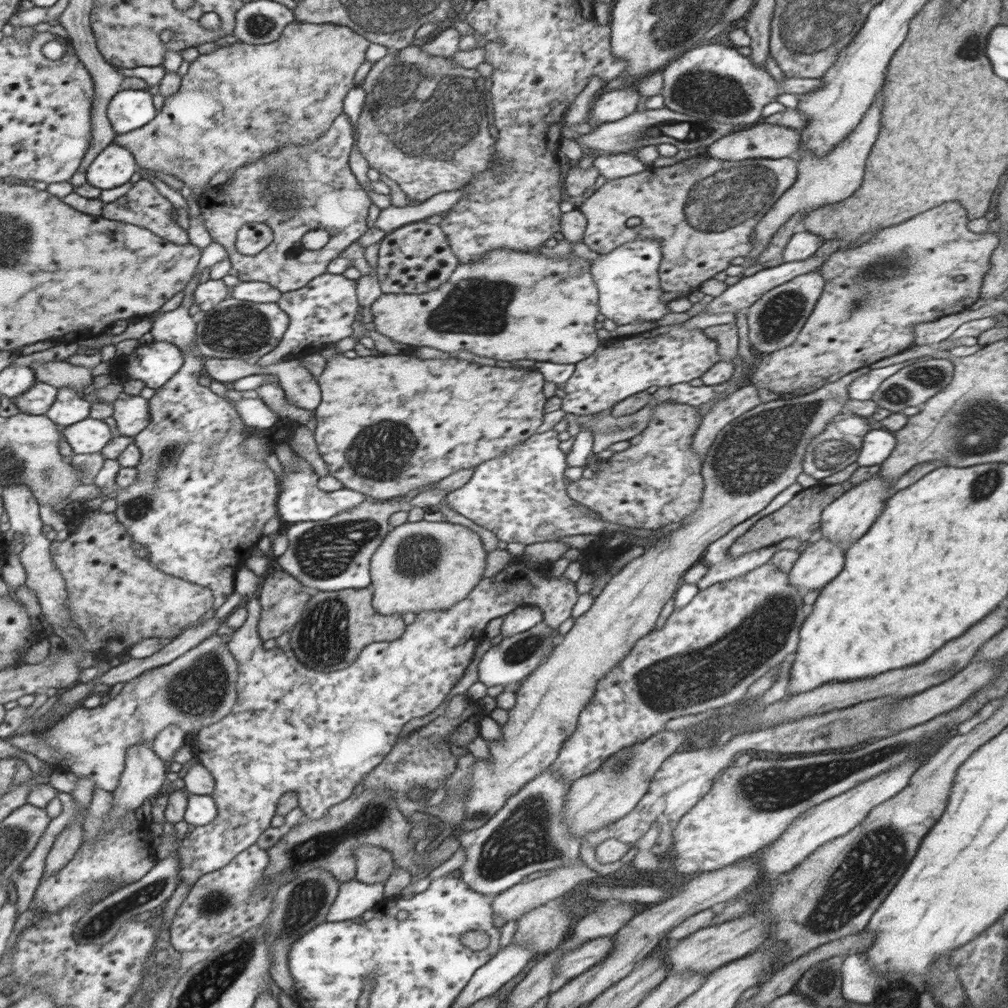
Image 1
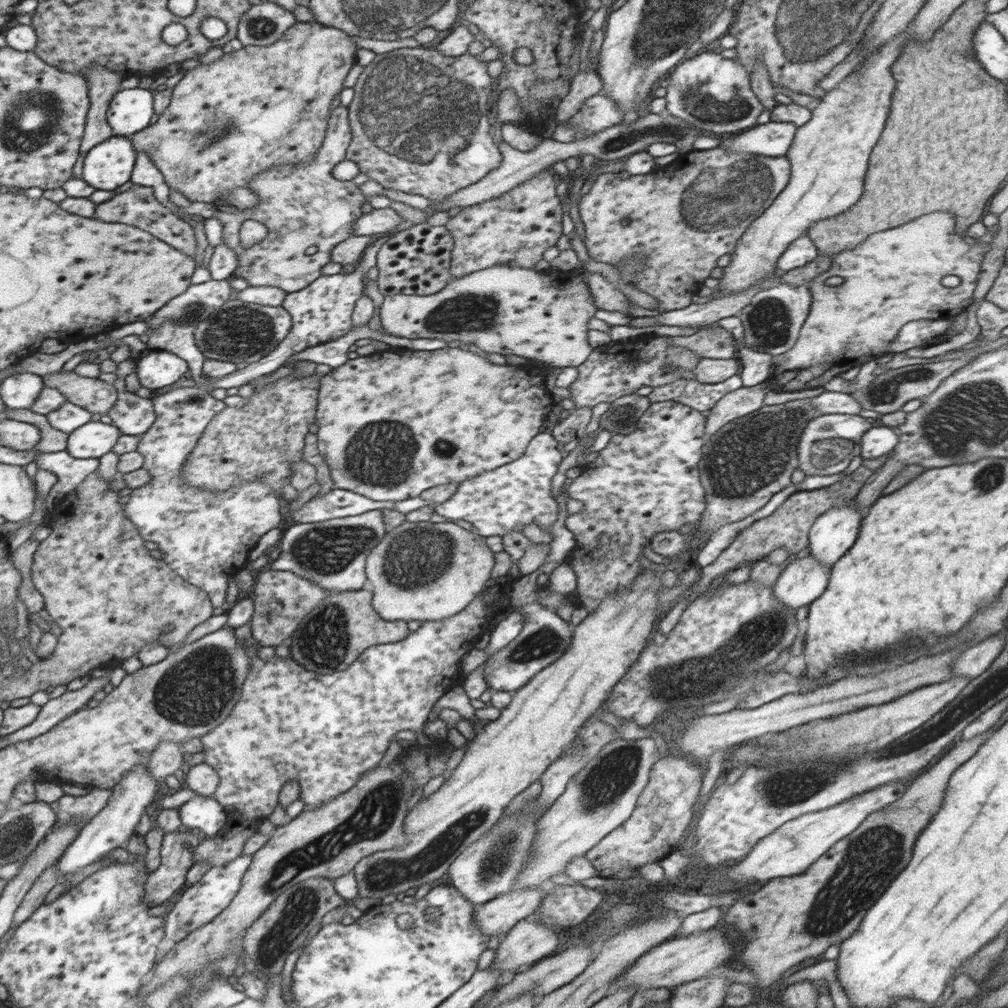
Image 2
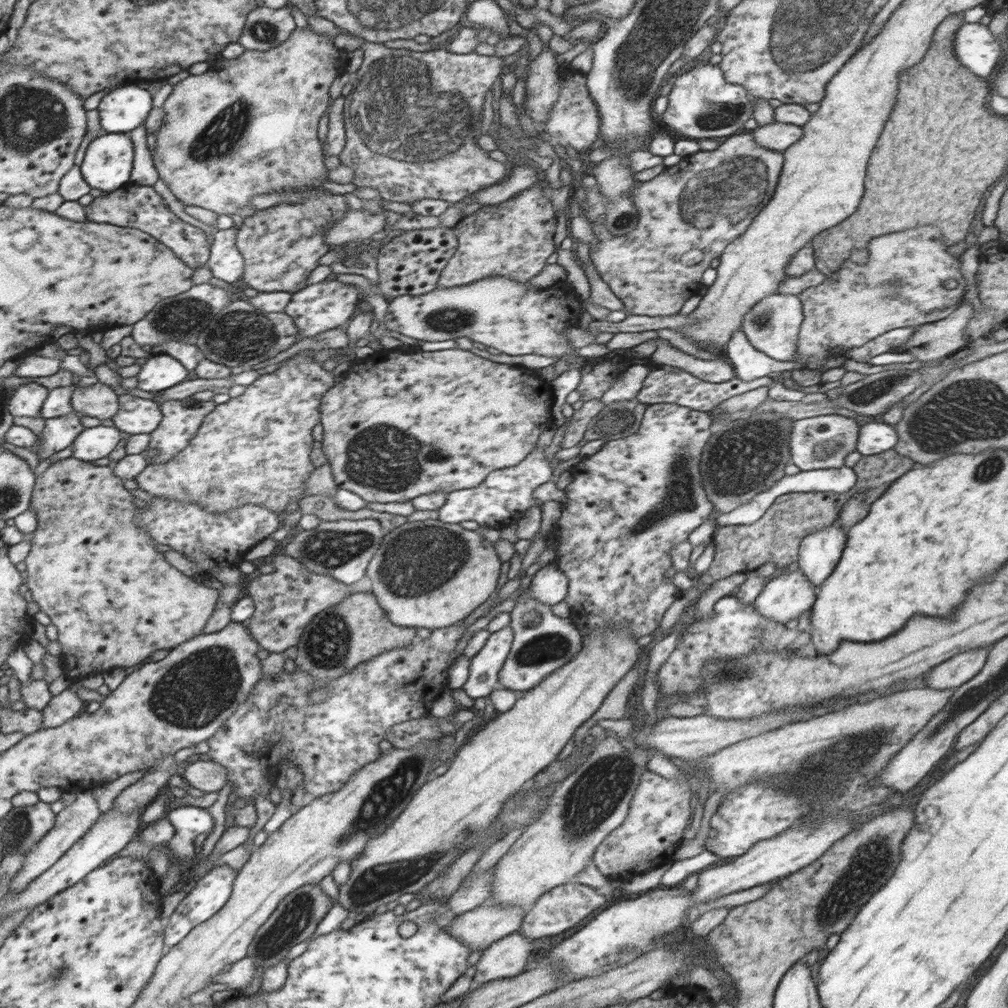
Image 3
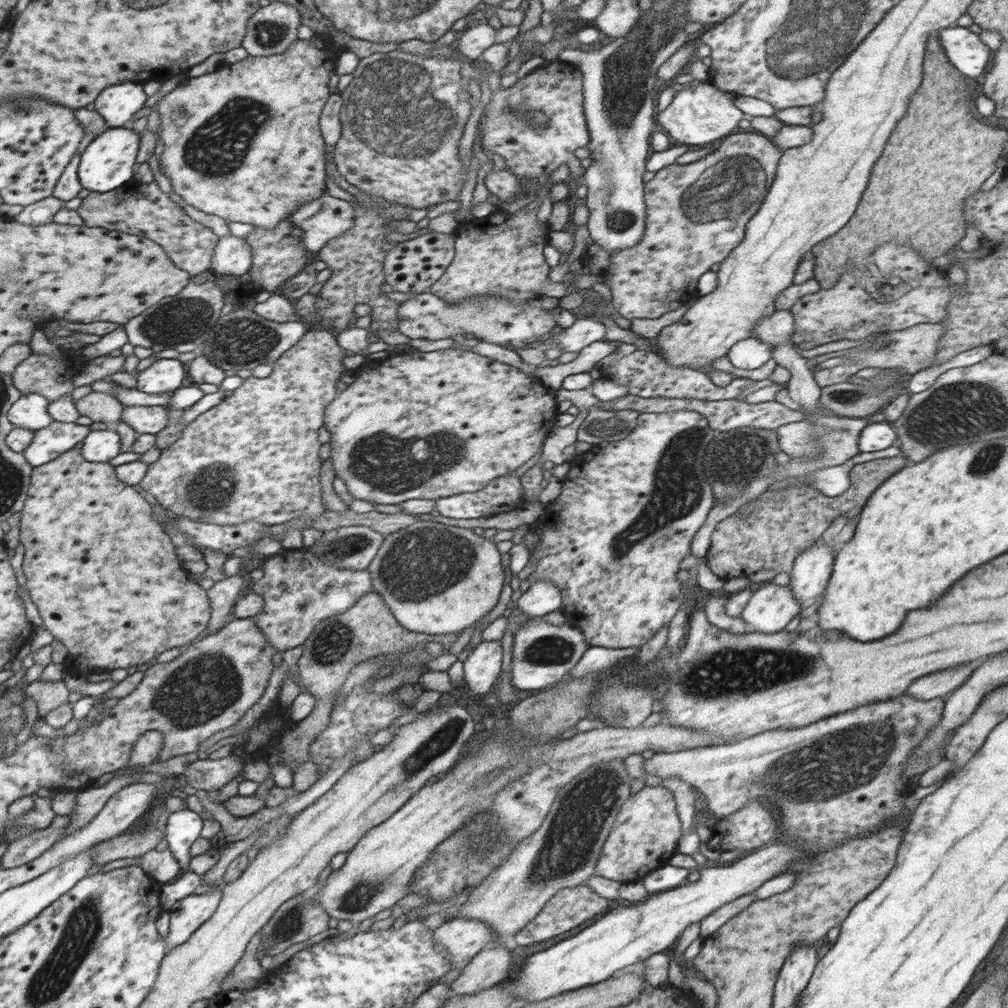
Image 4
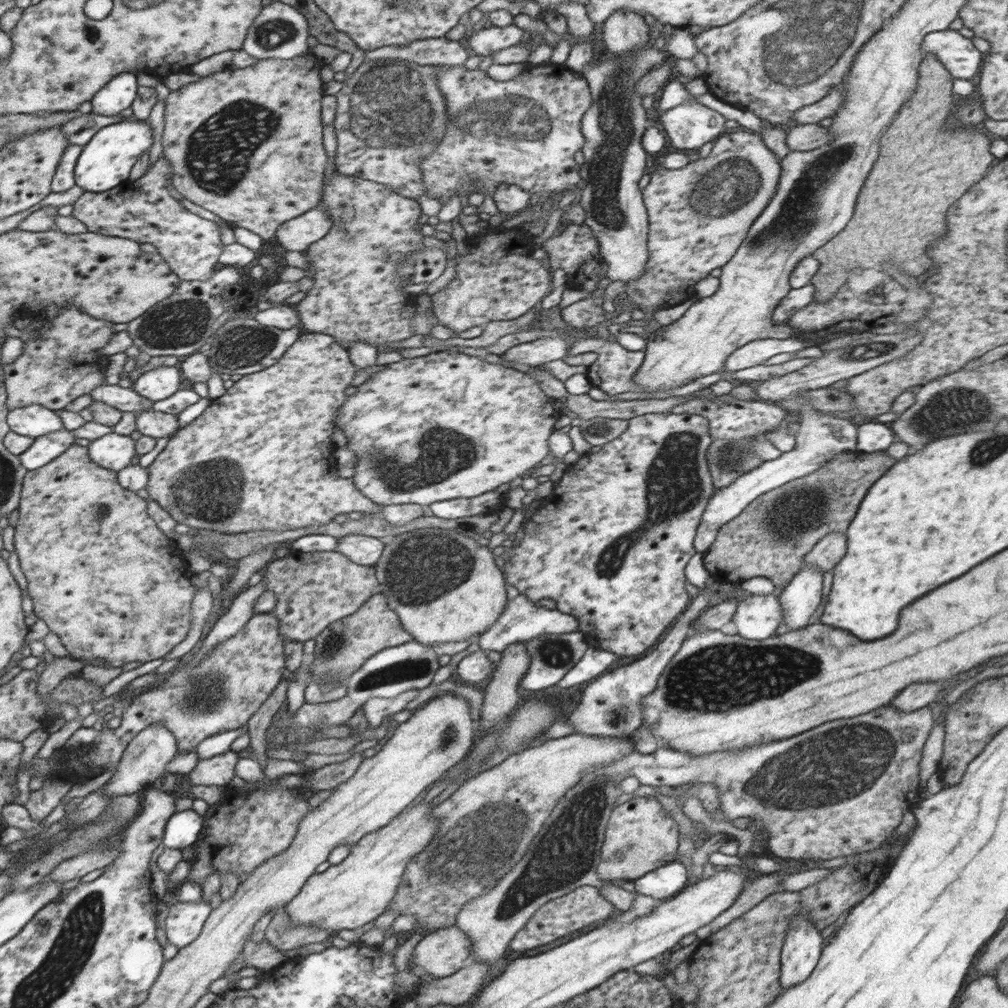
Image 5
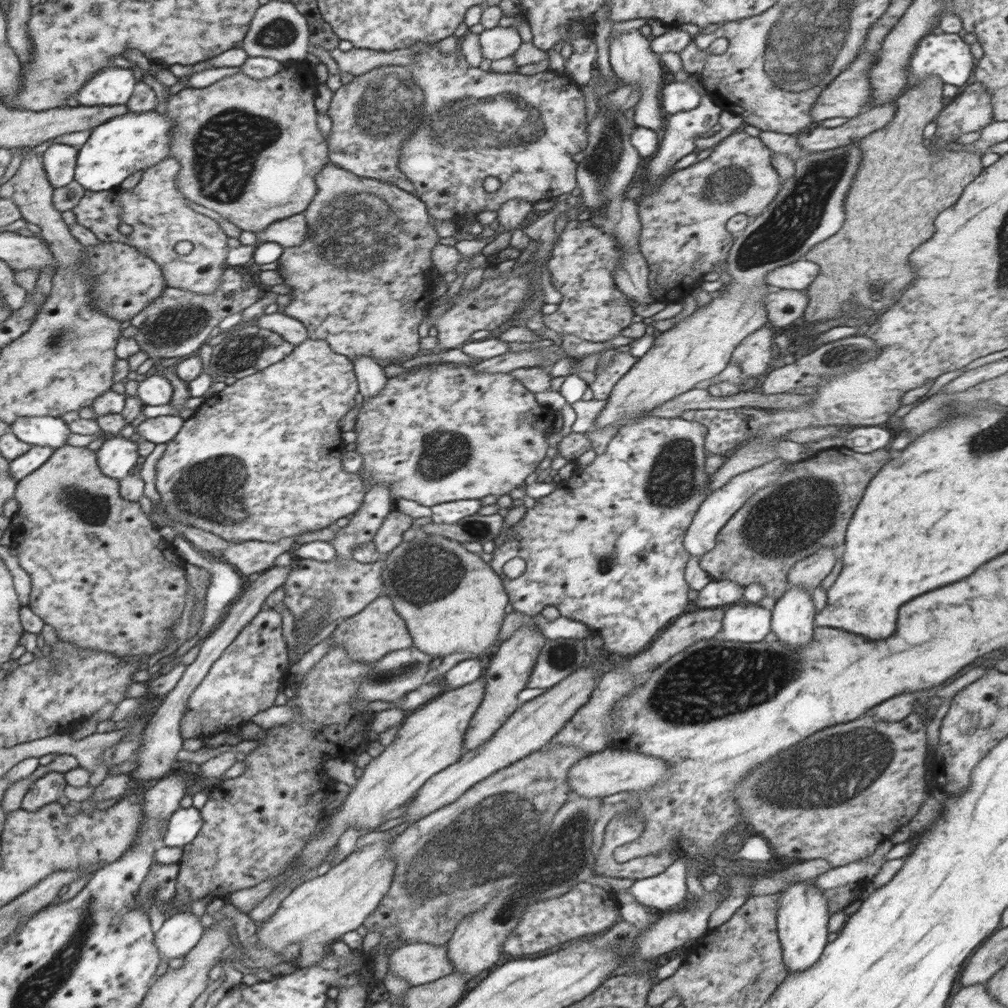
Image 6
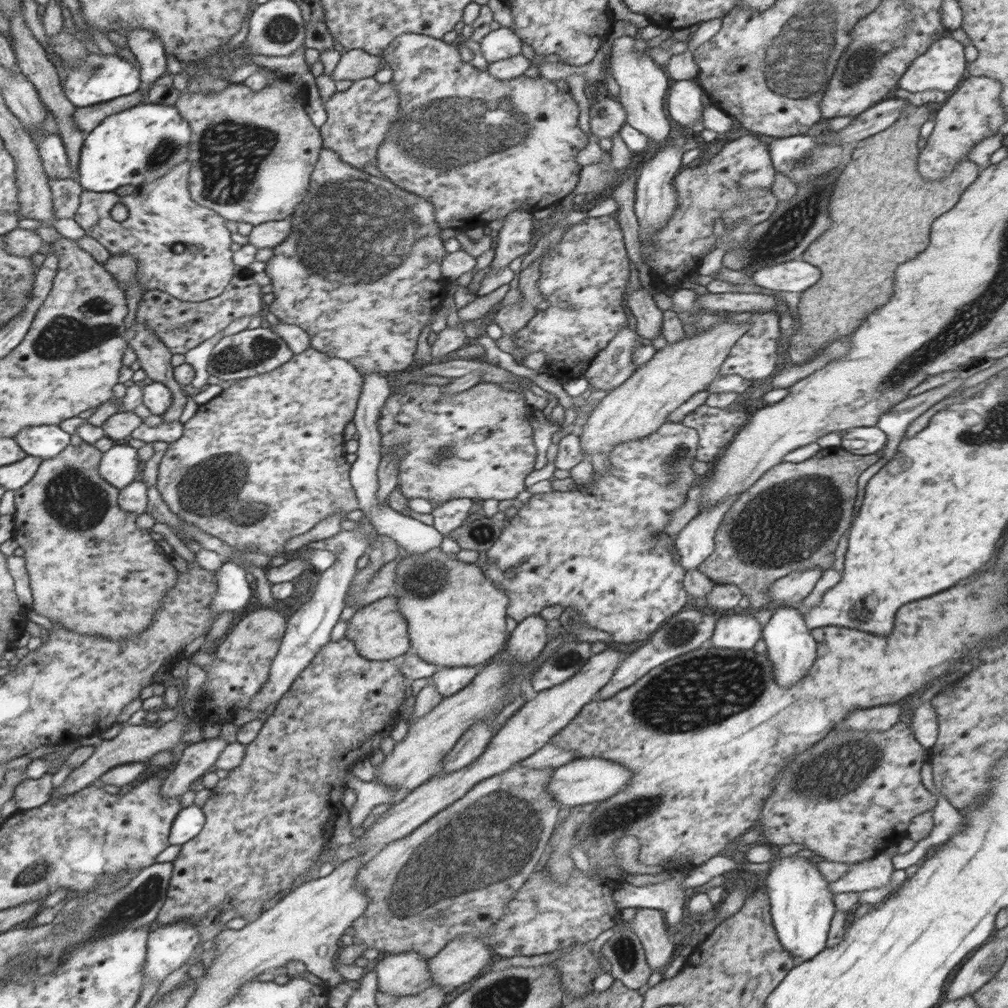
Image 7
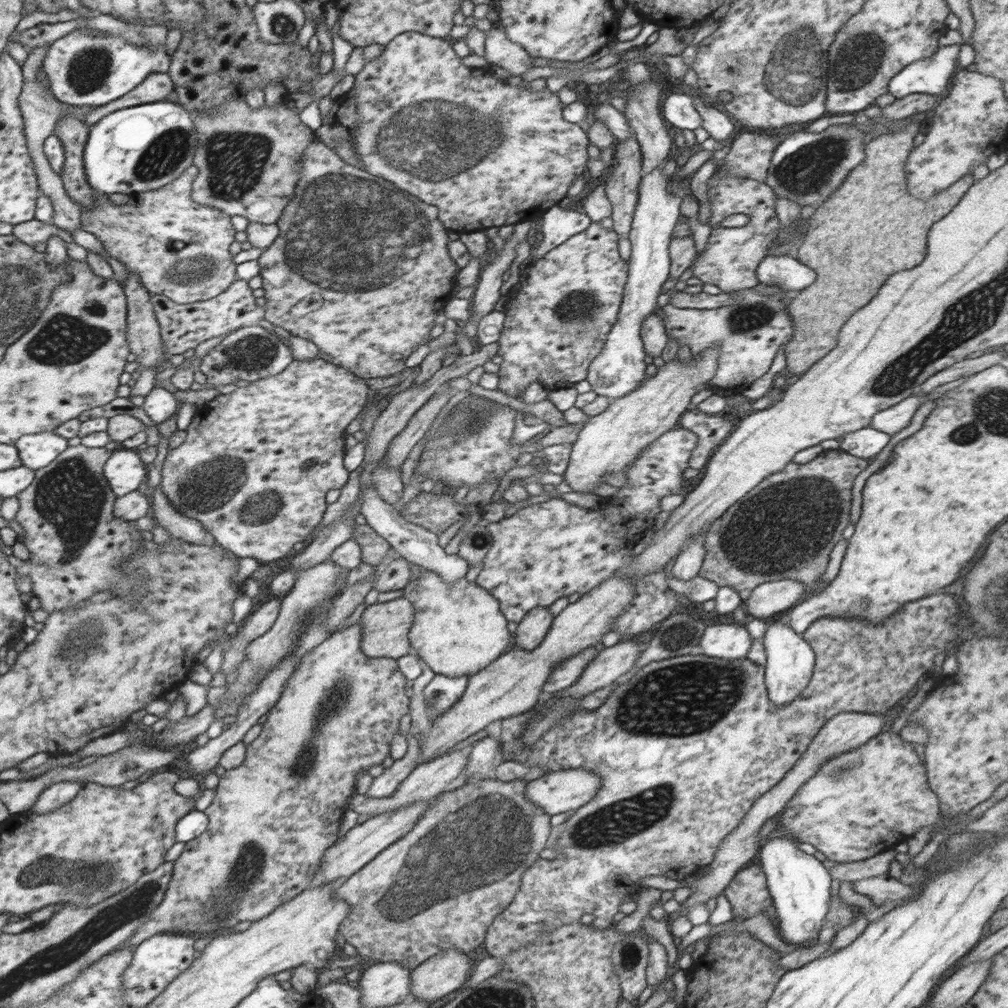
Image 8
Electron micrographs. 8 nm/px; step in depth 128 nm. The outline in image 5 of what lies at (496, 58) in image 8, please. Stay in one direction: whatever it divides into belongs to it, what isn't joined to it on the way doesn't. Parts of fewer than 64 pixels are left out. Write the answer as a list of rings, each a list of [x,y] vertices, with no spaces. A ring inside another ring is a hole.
[[[516,25],[484,27],[472,33],[468,39],[468,50],[482,58],[492,56],[498,50],[520,45],[524,35],[524,31]]]

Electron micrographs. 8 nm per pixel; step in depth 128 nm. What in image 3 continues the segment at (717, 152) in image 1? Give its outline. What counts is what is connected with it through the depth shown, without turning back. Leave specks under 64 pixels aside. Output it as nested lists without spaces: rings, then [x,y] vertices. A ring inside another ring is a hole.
[[[778,122],[759,126],[752,130],[752,136],[758,146],[780,152],[796,143],[802,137],[802,133],[804,133],[802,127]]]

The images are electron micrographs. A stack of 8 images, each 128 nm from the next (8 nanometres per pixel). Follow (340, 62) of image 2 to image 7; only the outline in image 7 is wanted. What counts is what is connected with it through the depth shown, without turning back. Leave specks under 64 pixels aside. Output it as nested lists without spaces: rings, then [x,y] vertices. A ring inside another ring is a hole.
[[[286,78],[257,92],[243,83],[229,84],[221,92],[191,94],[183,91],[175,108],[191,128],[192,144],[188,150],[188,160],[192,164],[191,197],[226,220],[248,222],[252,226],[290,217],[308,195],[310,176],[323,148],[321,131],[306,113],[307,100],[307,88]]]

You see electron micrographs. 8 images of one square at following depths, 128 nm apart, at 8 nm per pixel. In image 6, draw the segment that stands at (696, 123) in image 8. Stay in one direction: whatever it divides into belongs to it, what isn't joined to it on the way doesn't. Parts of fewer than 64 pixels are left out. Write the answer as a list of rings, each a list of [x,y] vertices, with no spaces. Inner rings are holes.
[[[691,76],[689,83],[672,82],[664,86],[662,90],[662,109],[670,115],[696,109],[701,100],[698,90],[693,86],[696,80],[700,80],[700,78]]]

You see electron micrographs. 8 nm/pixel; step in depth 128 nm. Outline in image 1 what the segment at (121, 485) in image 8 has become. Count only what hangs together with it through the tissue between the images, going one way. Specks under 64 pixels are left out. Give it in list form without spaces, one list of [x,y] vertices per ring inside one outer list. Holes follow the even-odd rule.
[[[86,417],[64,427],[66,442],[72,447],[73,454],[101,452],[107,446],[112,433],[108,424],[102,420]]]

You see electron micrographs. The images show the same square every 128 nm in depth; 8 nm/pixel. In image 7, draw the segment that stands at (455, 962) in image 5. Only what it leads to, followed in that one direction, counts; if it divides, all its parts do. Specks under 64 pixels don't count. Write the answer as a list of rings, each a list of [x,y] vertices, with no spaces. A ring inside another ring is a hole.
[[[418,951],[382,955],[370,969],[376,971],[377,989],[390,995],[414,995],[433,985],[428,959]]]

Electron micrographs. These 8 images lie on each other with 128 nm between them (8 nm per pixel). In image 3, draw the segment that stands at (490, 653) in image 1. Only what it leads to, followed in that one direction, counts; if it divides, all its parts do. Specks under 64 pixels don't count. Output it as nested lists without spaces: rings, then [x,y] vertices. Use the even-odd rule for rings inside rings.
[[[527,578],[522,587],[513,595],[516,603],[511,612],[514,629],[512,648],[499,671],[498,681],[508,690],[527,691],[540,684],[546,676],[564,667],[582,649],[582,637],[579,628],[567,618],[552,613],[548,604],[541,604],[529,594],[530,581]]]

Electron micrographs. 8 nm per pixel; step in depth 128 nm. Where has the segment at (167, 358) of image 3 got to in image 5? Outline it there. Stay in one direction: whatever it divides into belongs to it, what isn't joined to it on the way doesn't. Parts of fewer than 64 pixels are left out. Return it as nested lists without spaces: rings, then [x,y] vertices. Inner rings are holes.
[[[178,365],[160,366],[146,371],[133,383],[133,389],[140,395],[158,402],[180,390],[182,372]]]

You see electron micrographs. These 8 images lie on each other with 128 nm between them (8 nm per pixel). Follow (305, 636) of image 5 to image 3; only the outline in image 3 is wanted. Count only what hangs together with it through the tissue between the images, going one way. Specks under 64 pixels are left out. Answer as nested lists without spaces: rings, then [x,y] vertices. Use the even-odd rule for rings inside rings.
[[[285,555],[275,556],[272,564],[275,567],[273,572],[252,578],[250,586],[248,586],[248,597],[254,602],[255,612],[246,623],[250,628],[252,636],[259,642],[259,646],[271,653],[284,652],[284,650],[291,646],[297,646],[300,637],[304,634],[304,627],[312,622],[316,615],[334,607],[344,598],[351,595],[350,584],[342,584],[342,582],[332,578],[313,574],[306,567],[301,566],[300,562],[291,557]]]

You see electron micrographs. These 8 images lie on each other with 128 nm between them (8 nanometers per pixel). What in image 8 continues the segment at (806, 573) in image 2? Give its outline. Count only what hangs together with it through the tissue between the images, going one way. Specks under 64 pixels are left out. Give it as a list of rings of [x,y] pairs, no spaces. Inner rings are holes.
[[[718,624],[707,626],[699,642],[699,651],[711,658],[739,660],[745,658],[753,639],[745,626]]]

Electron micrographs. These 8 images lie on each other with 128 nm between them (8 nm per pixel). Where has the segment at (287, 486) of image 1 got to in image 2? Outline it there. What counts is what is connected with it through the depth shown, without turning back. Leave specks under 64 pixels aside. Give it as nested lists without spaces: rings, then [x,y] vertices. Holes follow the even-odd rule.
[[[332,489],[324,496],[313,497],[304,502],[290,518],[299,524],[324,522],[332,518],[356,516],[371,510],[387,510],[393,508],[396,501],[377,501],[356,492],[344,489]]]

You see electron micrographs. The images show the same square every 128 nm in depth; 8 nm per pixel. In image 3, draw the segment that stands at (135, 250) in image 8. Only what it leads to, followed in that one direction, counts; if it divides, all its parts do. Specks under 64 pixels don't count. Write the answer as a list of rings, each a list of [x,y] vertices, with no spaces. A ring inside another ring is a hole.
[[[152,186],[121,187],[102,197],[96,197],[84,209],[86,209],[86,220],[90,222],[115,224],[147,232],[171,248],[173,253],[180,256],[180,259],[193,269],[206,265],[206,260],[210,256],[210,248],[206,244],[206,234],[199,227],[182,222],[181,219],[178,220],[177,215],[174,218],[174,214],[166,210],[166,206],[162,204],[162,198],[156,194],[156,190]]]

